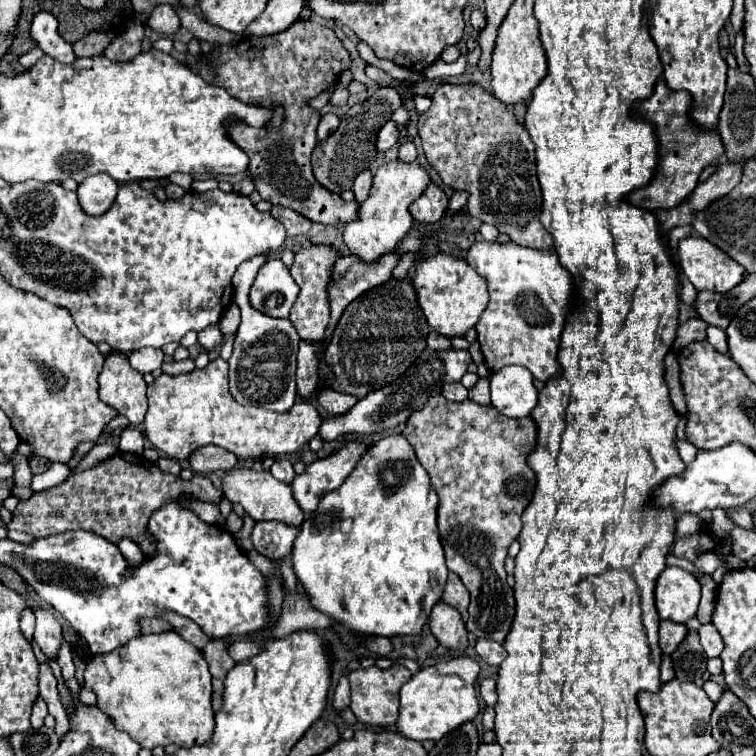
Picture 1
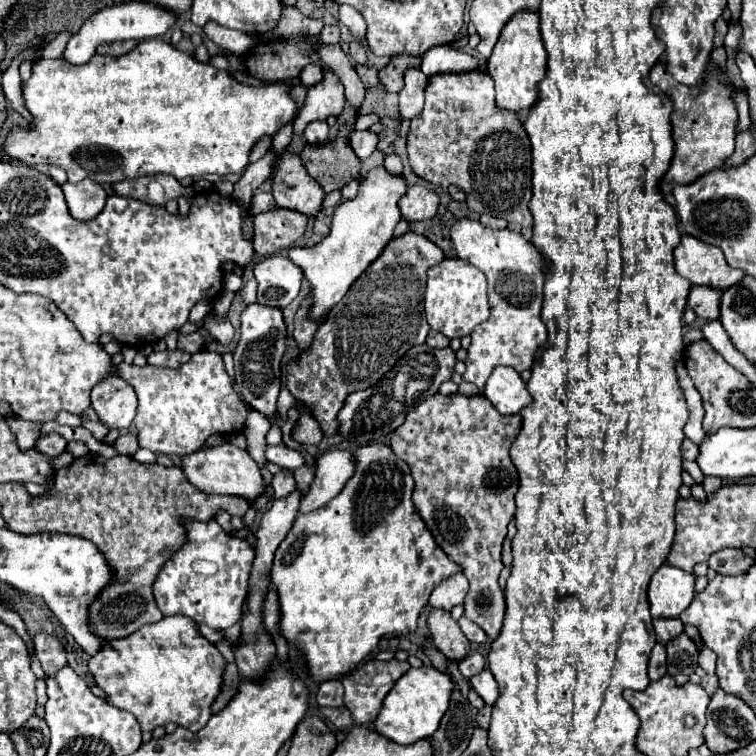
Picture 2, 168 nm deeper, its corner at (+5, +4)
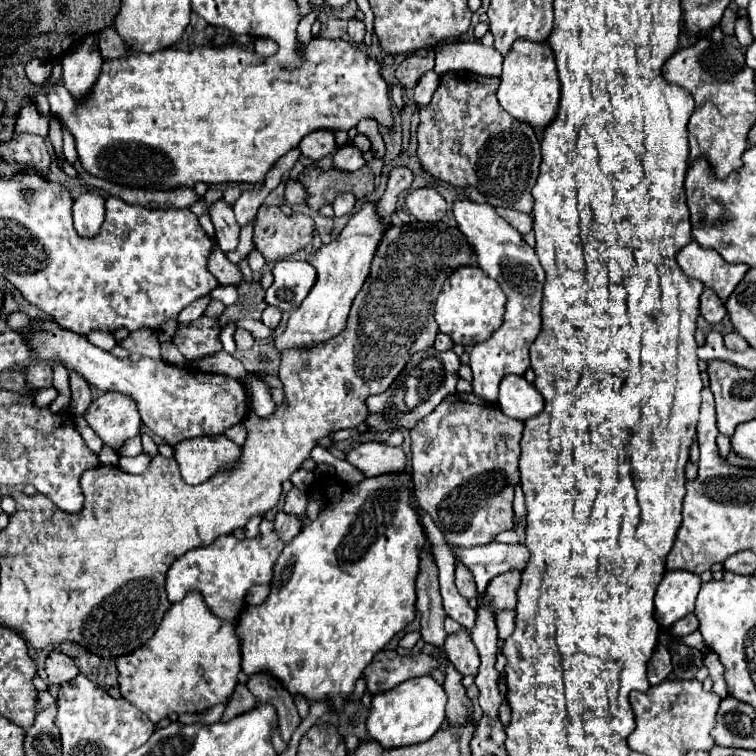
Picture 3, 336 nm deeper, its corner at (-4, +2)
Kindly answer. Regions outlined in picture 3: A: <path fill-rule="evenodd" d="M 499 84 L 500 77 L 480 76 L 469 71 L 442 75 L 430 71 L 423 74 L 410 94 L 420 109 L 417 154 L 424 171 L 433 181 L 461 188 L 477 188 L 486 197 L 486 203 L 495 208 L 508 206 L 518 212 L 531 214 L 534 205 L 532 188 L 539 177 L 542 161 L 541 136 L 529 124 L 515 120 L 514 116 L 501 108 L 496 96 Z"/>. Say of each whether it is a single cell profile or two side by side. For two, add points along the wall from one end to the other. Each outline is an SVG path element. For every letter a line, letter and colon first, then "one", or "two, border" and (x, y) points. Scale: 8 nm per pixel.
A: two, border (440, 75), (438, 84), (430, 99), (419, 108)

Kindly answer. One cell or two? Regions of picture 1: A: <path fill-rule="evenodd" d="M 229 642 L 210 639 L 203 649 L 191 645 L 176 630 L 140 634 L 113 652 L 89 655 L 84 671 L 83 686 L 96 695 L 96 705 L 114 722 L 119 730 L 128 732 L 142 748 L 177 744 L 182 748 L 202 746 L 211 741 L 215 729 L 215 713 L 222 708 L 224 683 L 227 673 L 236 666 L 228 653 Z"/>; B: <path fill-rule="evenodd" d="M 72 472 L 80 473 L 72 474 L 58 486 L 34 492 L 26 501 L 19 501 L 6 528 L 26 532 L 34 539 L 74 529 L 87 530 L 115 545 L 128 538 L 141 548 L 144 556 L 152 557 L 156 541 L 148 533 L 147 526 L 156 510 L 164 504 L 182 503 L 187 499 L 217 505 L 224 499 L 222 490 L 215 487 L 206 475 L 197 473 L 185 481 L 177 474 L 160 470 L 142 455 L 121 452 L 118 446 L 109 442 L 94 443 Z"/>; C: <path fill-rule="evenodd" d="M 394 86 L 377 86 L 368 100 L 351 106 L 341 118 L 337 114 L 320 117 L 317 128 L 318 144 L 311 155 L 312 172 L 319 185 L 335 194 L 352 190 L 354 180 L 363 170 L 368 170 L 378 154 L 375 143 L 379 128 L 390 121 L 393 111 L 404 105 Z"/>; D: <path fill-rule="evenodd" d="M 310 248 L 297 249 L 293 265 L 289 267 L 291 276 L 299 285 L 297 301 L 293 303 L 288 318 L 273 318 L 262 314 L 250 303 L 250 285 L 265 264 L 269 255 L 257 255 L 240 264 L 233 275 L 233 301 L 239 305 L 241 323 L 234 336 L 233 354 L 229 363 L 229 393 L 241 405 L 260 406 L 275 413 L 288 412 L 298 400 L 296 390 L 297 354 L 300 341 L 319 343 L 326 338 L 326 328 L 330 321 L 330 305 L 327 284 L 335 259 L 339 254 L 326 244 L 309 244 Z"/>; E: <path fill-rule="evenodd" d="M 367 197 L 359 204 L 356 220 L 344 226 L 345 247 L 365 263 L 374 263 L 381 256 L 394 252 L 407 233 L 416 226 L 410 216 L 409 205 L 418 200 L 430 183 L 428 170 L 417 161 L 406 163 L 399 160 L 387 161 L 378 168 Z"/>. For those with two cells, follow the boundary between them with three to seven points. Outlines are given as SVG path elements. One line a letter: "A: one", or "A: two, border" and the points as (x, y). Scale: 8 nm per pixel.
A: two, border (202, 649), (202, 656), (211, 675), (211, 707), (214, 713)
B: two, border (119, 451), (99, 461), (80, 472)
C: two, border (340, 118), (338, 126), (334, 131), (318, 141)
D: two, border (287, 319), (294, 325), (298, 336), (302, 340)
E: one

